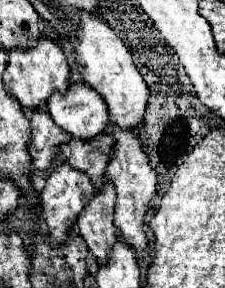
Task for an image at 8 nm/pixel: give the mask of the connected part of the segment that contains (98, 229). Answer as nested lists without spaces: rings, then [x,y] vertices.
[[[107,181],[93,197],[93,201],[83,209],[77,219],[79,235],[85,239],[91,255],[99,265],[105,265],[111,259],[111,249],[119,235],[115,223],[115,187]]]

